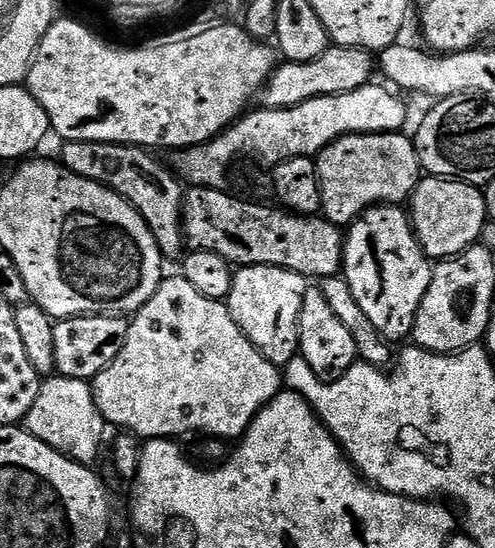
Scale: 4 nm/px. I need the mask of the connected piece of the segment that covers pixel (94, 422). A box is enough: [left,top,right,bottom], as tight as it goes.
[25,375,105,467]

